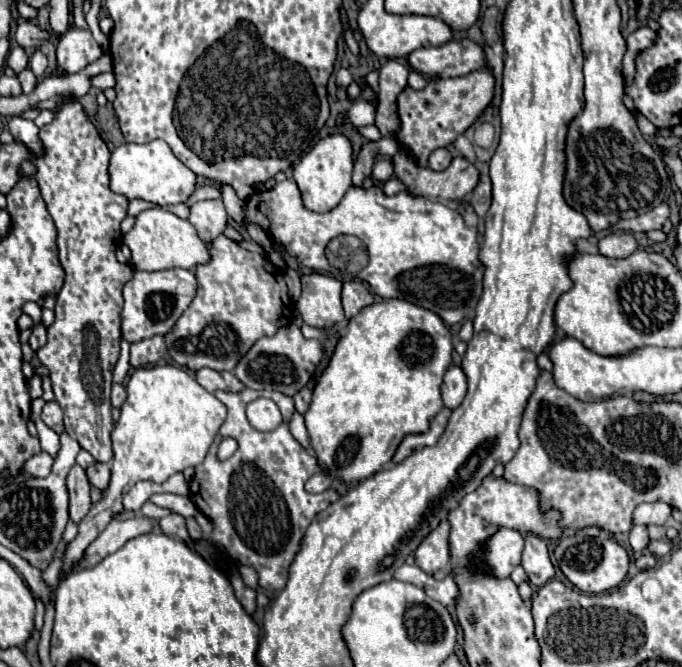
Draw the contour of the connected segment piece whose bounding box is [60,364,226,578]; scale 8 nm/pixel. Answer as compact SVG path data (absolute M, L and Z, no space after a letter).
M164 364L136 368L126 384L126 392L128 398L120 408L120 420L112 432L114 466L108 494L104 500L90 508L78 526L78 536L66 544L60 578L66 578L74 570L74 564L82 558L88 544L108 526L114 514L122 512L124 492L128 492L140 480L152 480L160 484L172 474L200 464L226 418L224 404L220 404L214 394L206 392L196 382L194 372L186 372L178 366Z

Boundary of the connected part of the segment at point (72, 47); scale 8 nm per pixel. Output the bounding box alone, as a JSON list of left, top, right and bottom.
[58,28,104,74]

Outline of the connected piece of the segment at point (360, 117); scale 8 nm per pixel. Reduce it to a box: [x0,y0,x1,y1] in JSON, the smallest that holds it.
[348,98,376,128]

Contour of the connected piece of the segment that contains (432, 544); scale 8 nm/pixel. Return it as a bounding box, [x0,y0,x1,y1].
[414,520,452,574]

